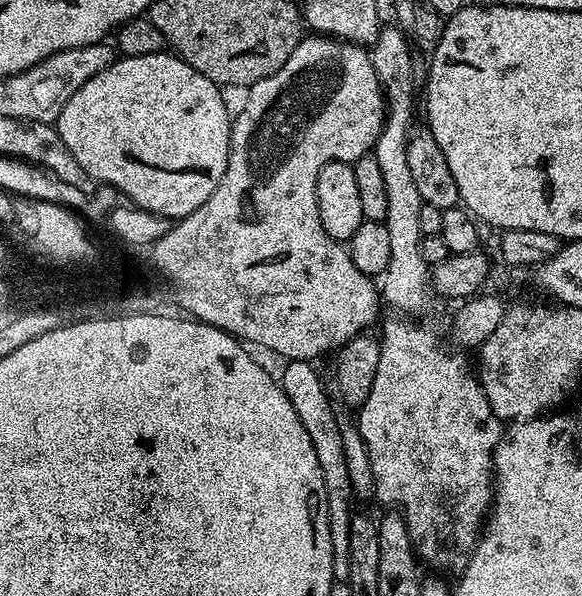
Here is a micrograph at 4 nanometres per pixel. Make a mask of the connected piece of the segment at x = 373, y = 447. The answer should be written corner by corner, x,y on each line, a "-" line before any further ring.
387,318
385,331
379,334
379,368
367,400
355,414
371,460
373,492
376,501
403,516
413,549
426,567
456,571
477,547
493,504
493,453
503,422
492,411
478,375
469,371
468,357
460,349
444,346
435,331
409,318

